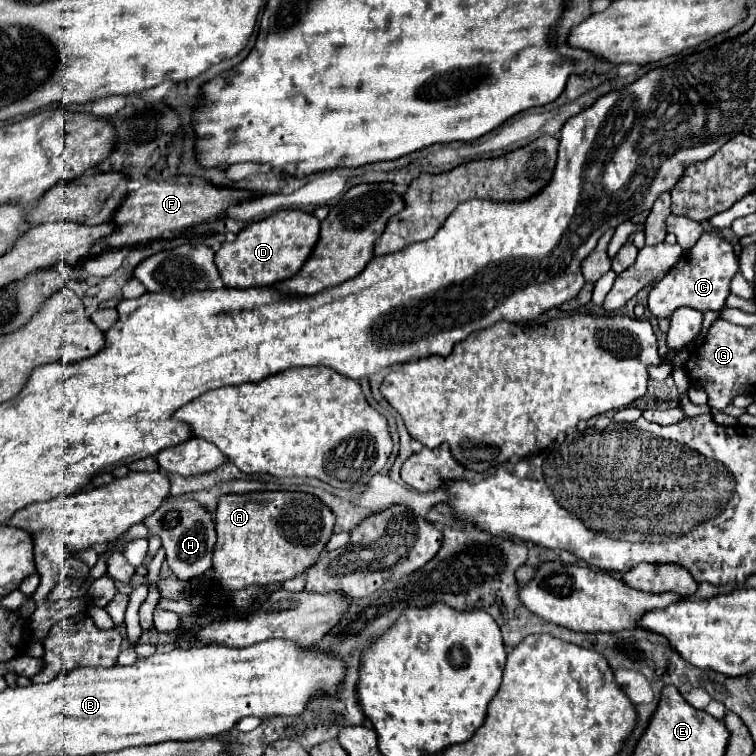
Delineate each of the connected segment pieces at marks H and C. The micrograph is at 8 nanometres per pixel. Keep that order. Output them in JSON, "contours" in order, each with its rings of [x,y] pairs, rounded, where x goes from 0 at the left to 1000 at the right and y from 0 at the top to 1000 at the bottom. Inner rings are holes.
{"contours":[[[[220,660],[201,681],[190,687],[198,708],[212,710],[214,726],[220,729],[220,745],[233,766],[254,769],[270,761],[280,750],[280,726],[286,718],[283,687],[267,668],[259,663],[241,663],[241,660]]],[[[934,306],[923,321],[907,332],[899,345],[862,380],[857,409],[865,419],[886,419],[899,406],[915,406],[929,414],[955,411],[966,390],[968,366],[976,361],[976,345],[968,321],[947,306]]]]}

